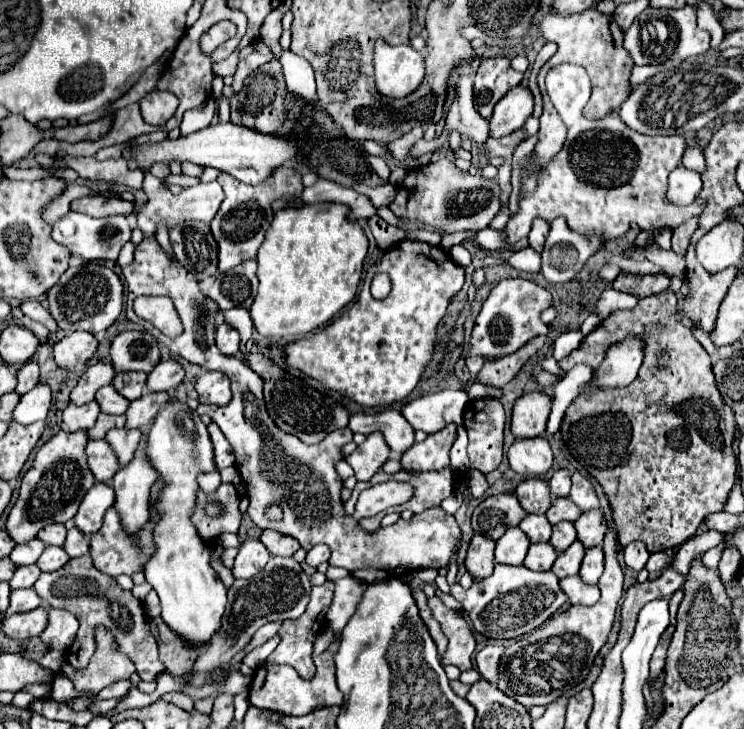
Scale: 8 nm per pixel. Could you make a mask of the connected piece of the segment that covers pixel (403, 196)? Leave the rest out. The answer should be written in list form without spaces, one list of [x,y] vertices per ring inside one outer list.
[[[447,157],[435,159],[425,167],[409,169],[407,177],[397,187],[395,199],[389,205],[395,217],[407,219],[411,223],[429,225],[441,233],[481,231],[491,223],[499,207],[499,185],[495,181],[459,171]]]

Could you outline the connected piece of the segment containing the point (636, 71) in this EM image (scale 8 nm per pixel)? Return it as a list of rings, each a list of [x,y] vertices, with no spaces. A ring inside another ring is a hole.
[[[645,65],[645,67],[633,67],[633,73],[631,73],[631,77],[629,77],[629,87],[633,89],[639,81],[645,81],[647,77],[651,77],[651,75],[655,75],[659,71],[659,67],[653,67],[653,65]]]

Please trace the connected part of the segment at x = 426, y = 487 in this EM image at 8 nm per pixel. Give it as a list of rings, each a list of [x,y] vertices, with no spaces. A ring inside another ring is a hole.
[[[451,467],[439,469],[439,471],[427,471],[427,473],[415,473],[415,471],[403,471],[403,469],[397,471],[397,473],[379,471],[379,473],[375,473],[375,477],[371,477],[371,481],[357,483],[355,485],[353,495],[349,497],[349,501],[345,501],[345,511],[349,515],[353,515],[355,503],[357,503],[357,497],[361,493],[361,489],[367,489],[367,487],[373,487],[377,483],[383,483],[383,481],[391,481],[393,479],[393,481],[407,481],[407,483],[413,485],[415,495],[407,503],[405,509],[411,509],[413,513],[419,513],[419,511],[437,507],[443,499],[447,499],[449,495],[453,495],[459,477],[461,475],[457,475]]]

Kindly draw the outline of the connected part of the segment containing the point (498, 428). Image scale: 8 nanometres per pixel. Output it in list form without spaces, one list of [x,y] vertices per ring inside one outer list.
[[[497,399],[469,401],[463,423],[469,433],[467,455],[471,461],[471,469],[477,469],[485,475],[495,471],[503,455],[505,411],[501,401]]]

